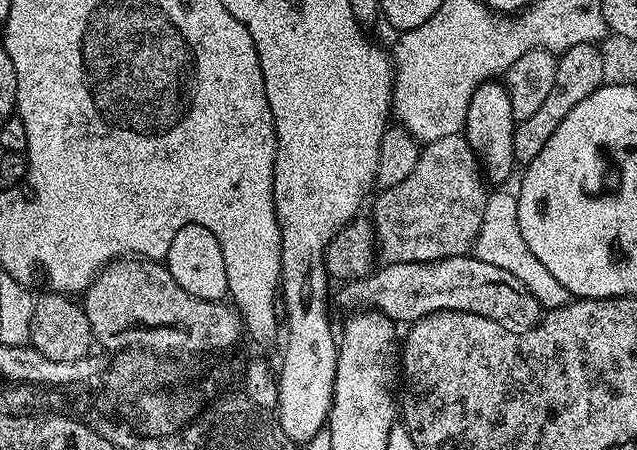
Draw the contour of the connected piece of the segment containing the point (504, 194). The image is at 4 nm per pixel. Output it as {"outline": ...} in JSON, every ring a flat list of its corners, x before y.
{"outline":[[497,189,490,194,477,238,473,241,472,254,487,265,499,265,499,269,507,269,507,273,519,277,519,281,523,281,523,285,527,285,527,289,531,289,533,296,541,302,542,308,562,307,570,302,570,293,563,289,563,285,559,285,559,281,555,281,555,277,551,277,543,261,539,261,539,257,527,249,527,241,523,241,523,233,519,229,517,196,512,190,505,190,509,189]]}

